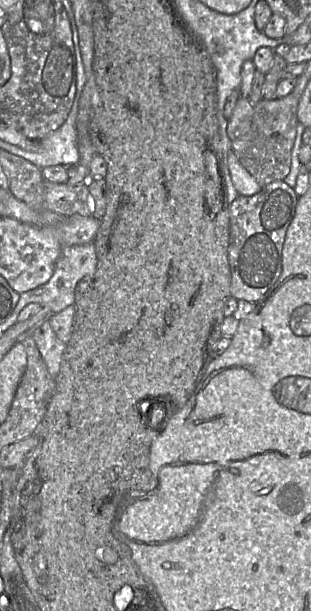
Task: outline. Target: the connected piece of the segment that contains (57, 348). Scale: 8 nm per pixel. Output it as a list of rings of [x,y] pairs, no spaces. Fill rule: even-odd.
[[[49,320],[40,325],[32,333],[32,337],[50,375],[55,379],[60,370],[65,343],[57,337]]]

